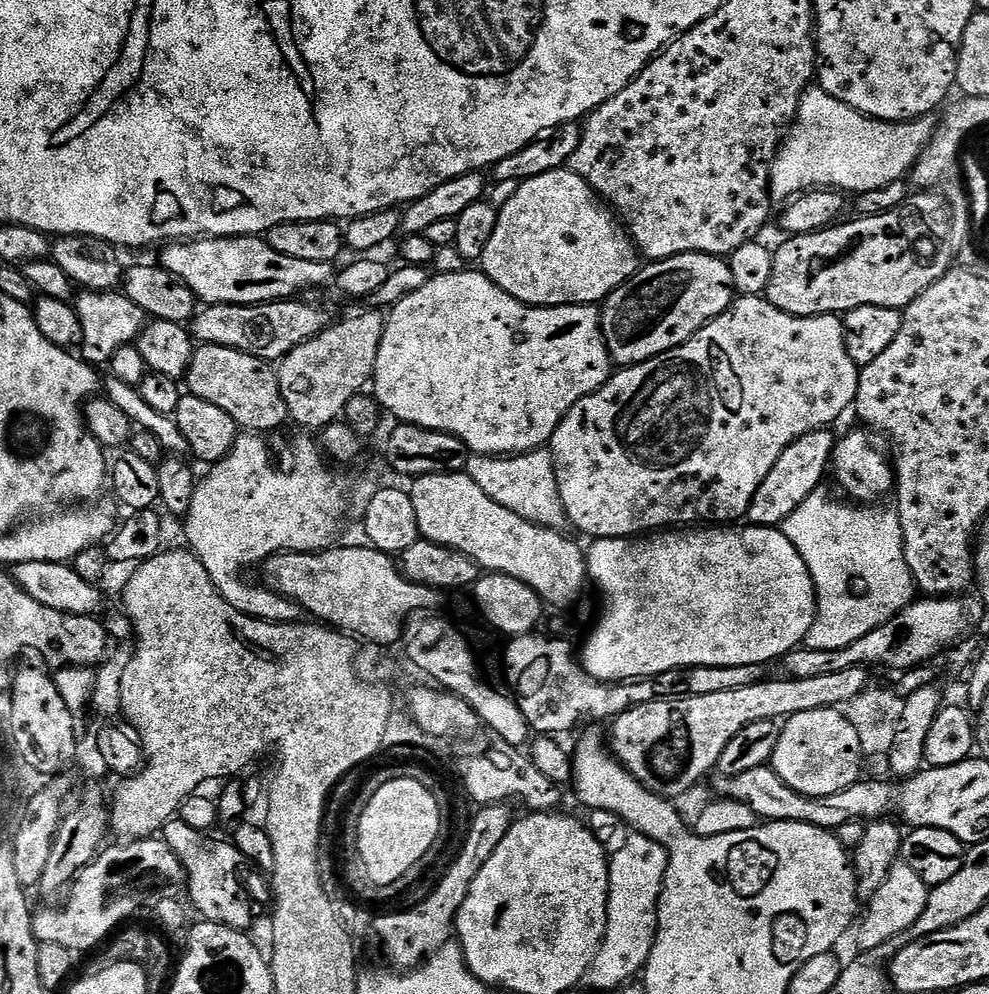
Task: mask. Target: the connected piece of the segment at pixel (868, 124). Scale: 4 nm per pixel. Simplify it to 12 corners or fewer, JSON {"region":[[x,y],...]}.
{"region":[[823,88],[800,95],[771,199],[904,180],[924,118],[874,120]]}

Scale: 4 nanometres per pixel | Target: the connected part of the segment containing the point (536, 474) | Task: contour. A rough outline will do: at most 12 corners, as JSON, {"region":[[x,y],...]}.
{"region":[[551,451],[472,454],[498,506],[542,528],[566,517]]}

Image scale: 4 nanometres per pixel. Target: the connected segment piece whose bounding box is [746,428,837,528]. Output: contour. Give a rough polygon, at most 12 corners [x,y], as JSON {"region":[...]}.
{"region":[[802,434],[782,450],[746,517],[783,525],[821,487],[837,437]]}

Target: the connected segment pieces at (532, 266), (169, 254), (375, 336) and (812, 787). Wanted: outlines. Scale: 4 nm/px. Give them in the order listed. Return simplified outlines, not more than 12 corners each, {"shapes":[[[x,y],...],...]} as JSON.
{"shapes":[[[570,170],[499,205],[484,275],[534,308],[604,301],[638,249]],[[255,236],[167,245],[159,265],[203,304],[291,299],[333,263]],[[385,319],[333,323],[279,361],[294,424],[322,430],[371,381]],[[838,708],[783,721],[770,767],[807,796],[861,779]]]}

